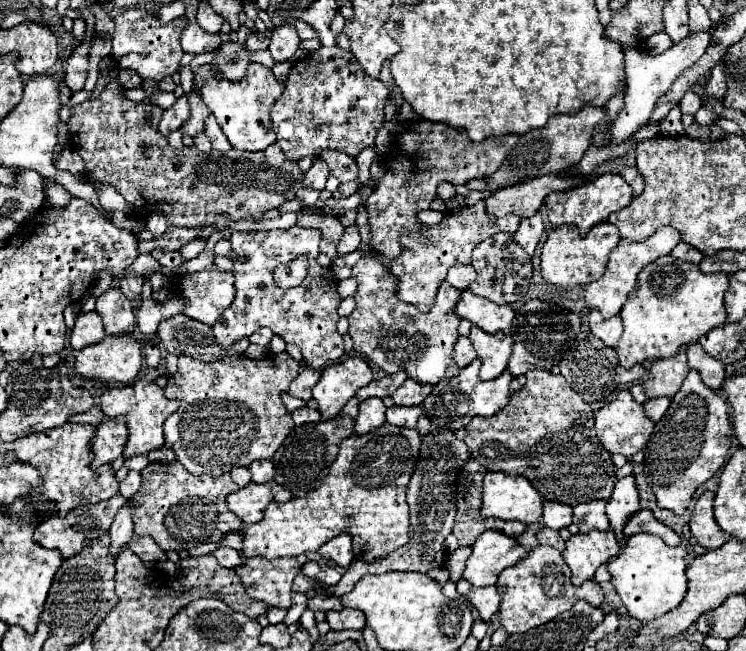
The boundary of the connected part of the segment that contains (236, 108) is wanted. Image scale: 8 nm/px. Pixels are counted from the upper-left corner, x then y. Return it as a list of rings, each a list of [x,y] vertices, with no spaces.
[[[250,63],[248,73],[242,81],[228,81],[220,77],[206,77],[206,65],[198,69],[198,87],[202,93],[204,103],[216,117],[218,125],[226,133],[228,141],[242,151],[262,151],[276,143],[276,135],[272,131],[272,121],[270,121],[270,107],[280,99],[284,83],[278,81],[272,73],[272,69],[260,65],[260,63]]]

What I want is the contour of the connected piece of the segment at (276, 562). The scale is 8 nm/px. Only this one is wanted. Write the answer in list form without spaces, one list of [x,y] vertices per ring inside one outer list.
[[[302,553],[298,557],[282,557],[282,559],[250,557],[242,563],[242,567],[236,567],[234,571],[242,579],[246,593],[252,599],[264,601],[272,607],[288,609],[292,579],[300,573],[306,561],[318,559],[320,559],[318,553]]]

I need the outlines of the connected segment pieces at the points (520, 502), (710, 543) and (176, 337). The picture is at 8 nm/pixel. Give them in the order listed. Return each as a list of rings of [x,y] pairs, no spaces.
[[[488,471],[484,477],[484,493],[482,493],[482,515],[496,517],[502,521],[522,521],[526,525],[538,523],[542,519],[542,495],[534,491],[528,479],[520,475],[506,475],[506,473],[492,473]]]
[[[704,491],[694,509],[692,509],[692,517],[690,517],[690,533],[694,543],[698,543],[704,549],[718,549],[726,543],[726,533],[718,527],[714,515],[712,515],[712,499],[714,493],[712,491]]]
[[[174,315],[170,319],[160,321],[156,333],[162,347],[174,355],[190,355],[200,361],[212,361],[234,355],[218,349],[210,325],[198,323],[196,319],[186,319],[184,315]]]

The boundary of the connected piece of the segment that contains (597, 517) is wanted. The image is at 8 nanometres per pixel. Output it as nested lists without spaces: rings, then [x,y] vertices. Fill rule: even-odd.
[[[590,501],[574,507],[574,523],[578,525],[580,533],[588,533],[592,529],[606,531],[610,527],[604,507],[606,507],[606,501]]]

